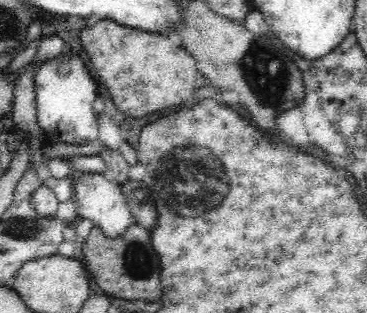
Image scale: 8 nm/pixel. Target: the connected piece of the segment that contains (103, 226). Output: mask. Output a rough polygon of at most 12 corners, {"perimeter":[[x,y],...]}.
{"perimeter":[[74,176],[78,214],[108,238],[134,222],[119,184]]}

